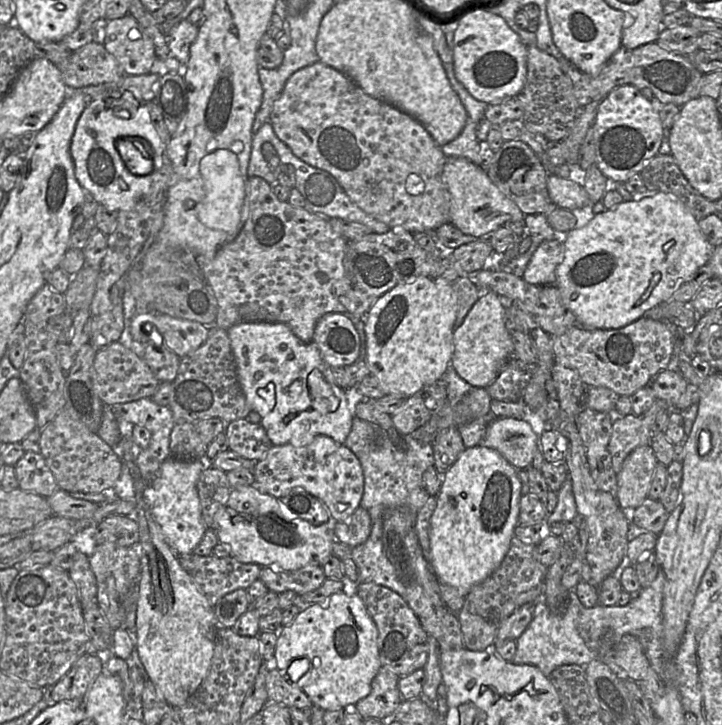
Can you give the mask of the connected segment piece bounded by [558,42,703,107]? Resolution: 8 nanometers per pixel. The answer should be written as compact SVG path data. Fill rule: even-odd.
M656 42L635 49L621 46L595 76L580 71L563 56L558 61L563 72L572 81L574 96L580 107L592 101L601 101L611 90L625 84L633 85L639 90L649 88L661 103L681 107L689 100L699 97L698 84L703 76L688 56L672 52Z

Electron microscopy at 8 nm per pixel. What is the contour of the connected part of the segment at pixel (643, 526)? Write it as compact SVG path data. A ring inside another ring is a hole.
M649 498L633 511L625 512L629 520L628 540L647 532L659 535L670 515L659 500Z

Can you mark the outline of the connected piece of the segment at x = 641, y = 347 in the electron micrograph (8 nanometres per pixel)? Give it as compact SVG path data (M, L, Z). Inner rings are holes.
M643 316L618 329L587 330L581 326L574 326L562 335L551 337L555 364L576 371L586 388L604 387L619 396L631 396L639 389L649 385L654 377L667 369L678 336L681 336L681 330L677 326Z

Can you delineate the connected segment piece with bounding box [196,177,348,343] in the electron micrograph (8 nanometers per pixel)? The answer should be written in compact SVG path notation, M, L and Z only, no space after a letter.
M248 177L248 218L239 234L233 241L220 247L213 258L196 257L201 266L204 279L217 300L217 316L214 325L228 331L233 325L241 322L281 322L286 324L302 342L310 343L313 339L315 325L324 314L332 312L346 314L346 308L341 303L341 297L348 291L348 277L344 267L348 241L332 228L329 219L304 208L295 208L288 201L278 200L273 193L272 186L264 179Z

